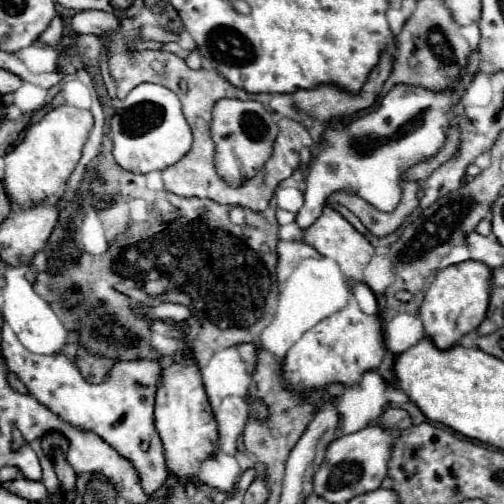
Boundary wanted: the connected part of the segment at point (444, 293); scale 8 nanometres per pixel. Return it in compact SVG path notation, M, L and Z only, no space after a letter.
M464 261L448 265L436 273L436 281L430 283L424 301L420 305L420 319L424 323L426 335L434 341L436 347L448 349L458 341L458 337L478 329L478 325L486 317L490 301L490 283L492 283L492 269L480 261Z

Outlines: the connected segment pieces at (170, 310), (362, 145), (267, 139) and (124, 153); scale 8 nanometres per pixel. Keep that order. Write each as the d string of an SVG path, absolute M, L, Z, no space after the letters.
M164 303L164 305L152 307L152 309L144 309L142 313L144 313L146 317L150 317L150 319L170 319L170 321L176 321L176 323L190 317L188 307L176 305L176 303Z
M396 85L372 113L346 127L330 123L324 133L328 145L318 147L318 155L306 171L306 203L298 211L296 223L302 229L310 227L334 191L356 193L376 209L392 211L402 195L400 175L414 163L438 153L454 109L454 91L434 93L420 87Z
M220 99L212 111L210 133L216 145L216 171L230 185L238 185L256 175L272 153L272 143L278 135L278 125L258 101Z
M142 83L126 95L122 109L110 121L110 131L116 163L132 173L166 169L180 161L192 145L192 131L182 115L180 99L174 91L156 83Z

